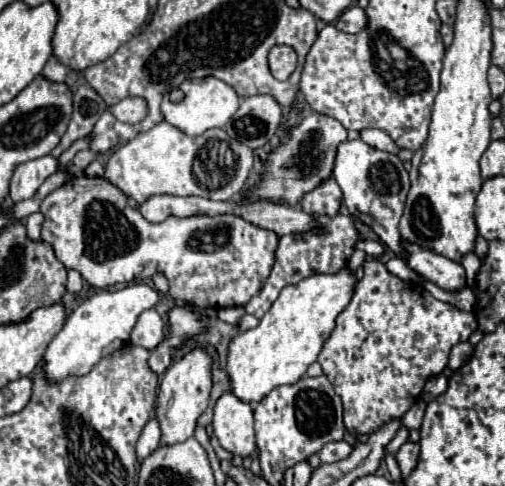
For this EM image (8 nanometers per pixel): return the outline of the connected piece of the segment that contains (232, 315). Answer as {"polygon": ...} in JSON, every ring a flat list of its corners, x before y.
{"polygon":[[226,307,226,309,218,309,218,317,230,325,236,325,238,319,244,315,242,307]]}

